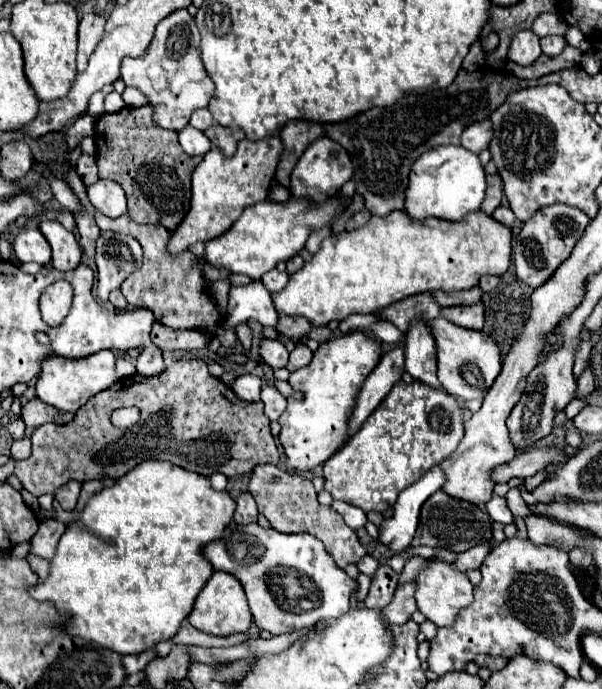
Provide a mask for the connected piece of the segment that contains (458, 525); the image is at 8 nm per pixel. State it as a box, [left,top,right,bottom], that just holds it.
[412,491,492,553]

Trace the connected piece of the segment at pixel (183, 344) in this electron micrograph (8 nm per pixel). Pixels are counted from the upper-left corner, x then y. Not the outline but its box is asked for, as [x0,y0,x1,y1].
[151,321,210,351]

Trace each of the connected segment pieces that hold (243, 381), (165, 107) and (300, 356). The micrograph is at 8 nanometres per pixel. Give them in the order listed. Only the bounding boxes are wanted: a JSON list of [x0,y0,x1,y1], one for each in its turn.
[[232,375,262,401],[122,9,214,131],[286,343,312,371]]

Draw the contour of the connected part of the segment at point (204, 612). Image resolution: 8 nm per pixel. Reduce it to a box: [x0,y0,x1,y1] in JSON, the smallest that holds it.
[188,571,252,637]

